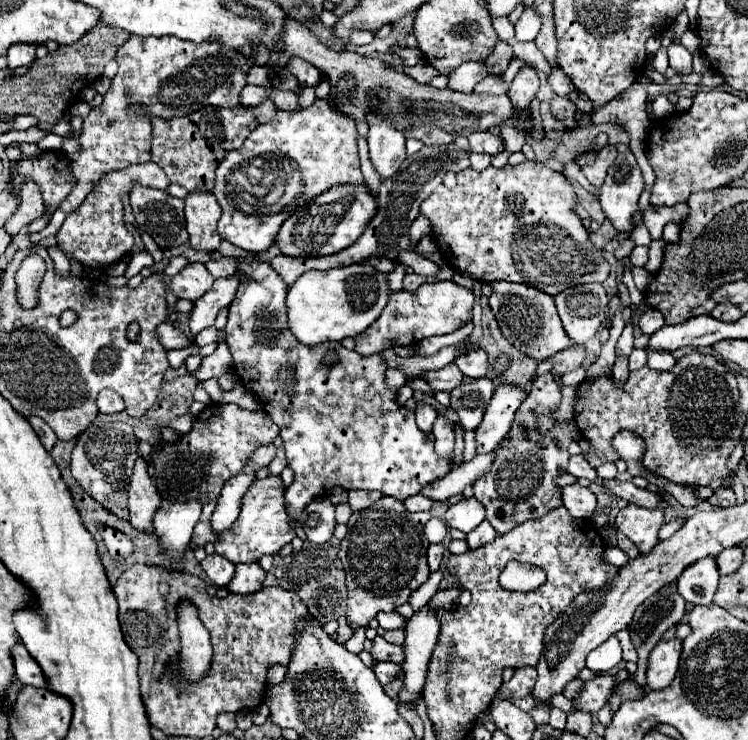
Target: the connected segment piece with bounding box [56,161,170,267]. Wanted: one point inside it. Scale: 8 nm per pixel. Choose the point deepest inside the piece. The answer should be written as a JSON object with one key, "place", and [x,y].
{"place":[95,234]}

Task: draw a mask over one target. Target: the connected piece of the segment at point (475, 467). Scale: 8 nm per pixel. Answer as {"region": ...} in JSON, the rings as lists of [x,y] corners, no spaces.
{"region":[[[476,455],[474,459],[454,467],[446,477],[438,479],[436,483],[424,487],[424,495],[430,497],[432,501],[446,501],[448,497],[456,495],[456,493],[462,493],[466,485],[474,483],[480,475],[488,473],[490,465],[492,465],[492,459],[494,455]]]}

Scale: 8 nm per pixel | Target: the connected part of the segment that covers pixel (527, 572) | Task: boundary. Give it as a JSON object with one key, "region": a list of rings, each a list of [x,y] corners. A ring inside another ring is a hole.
{"region":[[[510,561],[502,571],[502,575],[498,577],[498,583],[510,591],[534,591],[540,585],[544,585],[544,579],[546,575],[540,567]]]}

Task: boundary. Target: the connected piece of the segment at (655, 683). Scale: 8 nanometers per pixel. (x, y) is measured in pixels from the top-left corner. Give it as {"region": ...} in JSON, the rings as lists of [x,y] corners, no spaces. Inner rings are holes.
{"region":[[[682,639],[660,641],[648,659],[648,689],[664,689],[672,683],[682,653]]]}

